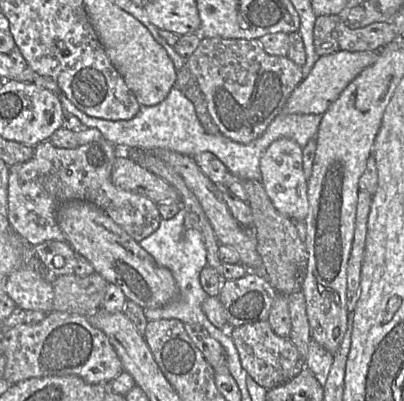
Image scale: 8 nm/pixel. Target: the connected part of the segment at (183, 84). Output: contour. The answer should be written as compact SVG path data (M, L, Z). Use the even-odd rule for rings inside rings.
M184 65L178 72L176 76L175 86L188 98L195 107L196 115L202 124L204 130L208 134L219 134L219 129L216 124L213 122L208 109L205 97L199 87L199 84L188 69Z

